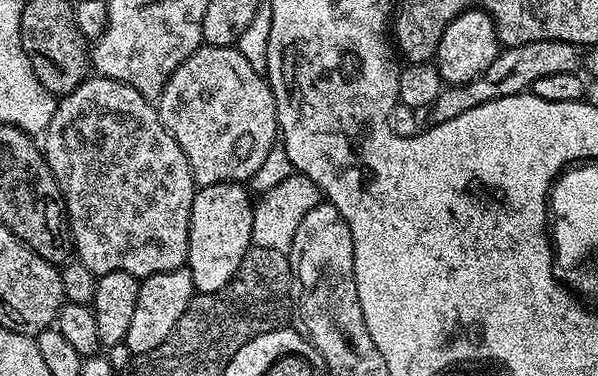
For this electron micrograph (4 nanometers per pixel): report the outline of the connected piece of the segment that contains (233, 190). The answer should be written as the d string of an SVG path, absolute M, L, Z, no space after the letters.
M243 183L211 184L197 191L190 210L190 238L188 239L187 267L192 271L192 286L197 293L222 290L234 277L242 258L253 247L252 210L253 197Z

